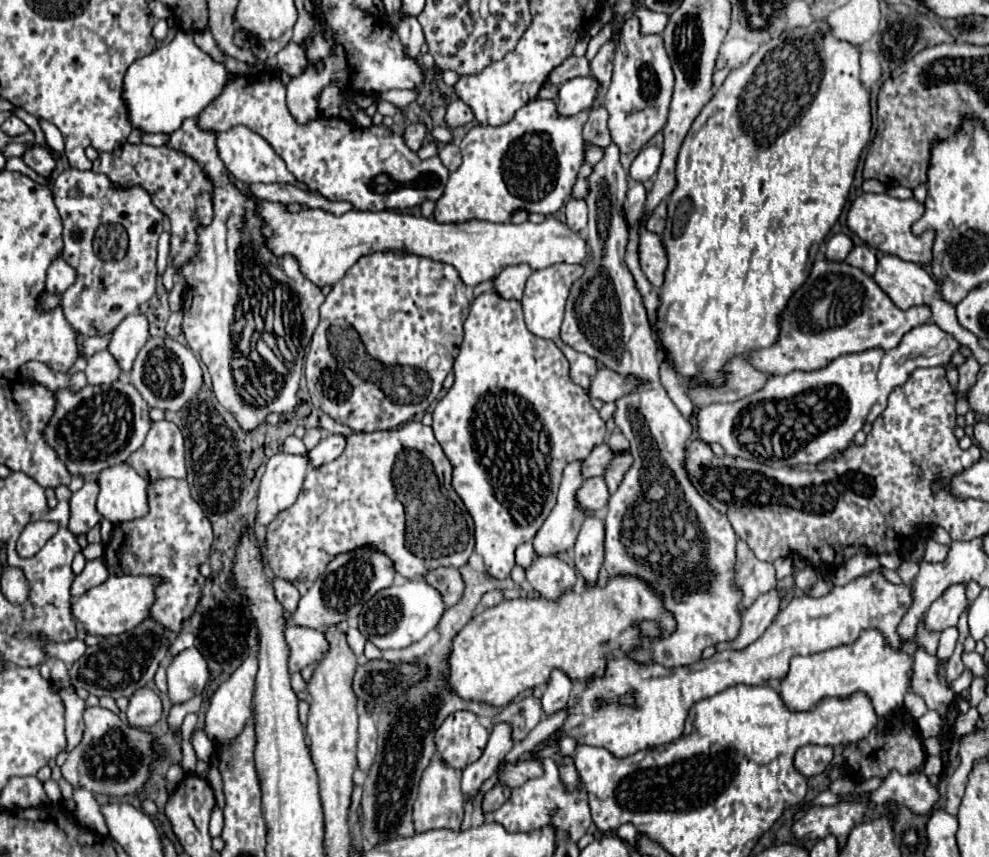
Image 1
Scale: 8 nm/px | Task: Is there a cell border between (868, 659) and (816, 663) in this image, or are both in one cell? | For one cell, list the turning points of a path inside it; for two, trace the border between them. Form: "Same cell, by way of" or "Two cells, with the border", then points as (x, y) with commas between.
Same cell, by way of (842, 661)

